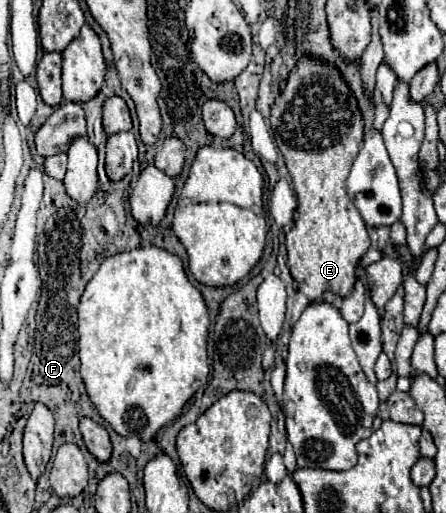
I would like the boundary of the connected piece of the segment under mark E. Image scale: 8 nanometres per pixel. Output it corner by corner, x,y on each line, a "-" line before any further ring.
300,59
300,63
292,69
286,81
284,93
272,105
270,121
274,141
284,157
298,197
296,221
294,227
286,233
290,275
294,277
298,291
302,291
310,301
318,301
324,291
348,297
356,281
356,263
370,249
370,237
366,233
364,219
360,217
360,211
346,193
346,179
362,143
364,123
358,111
358,103
344,83
340,71
326,63
316,63
316,59

